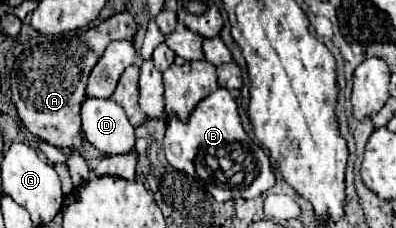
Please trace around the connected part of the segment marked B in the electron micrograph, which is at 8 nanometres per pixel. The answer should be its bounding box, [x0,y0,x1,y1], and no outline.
[165,88,275,202]

